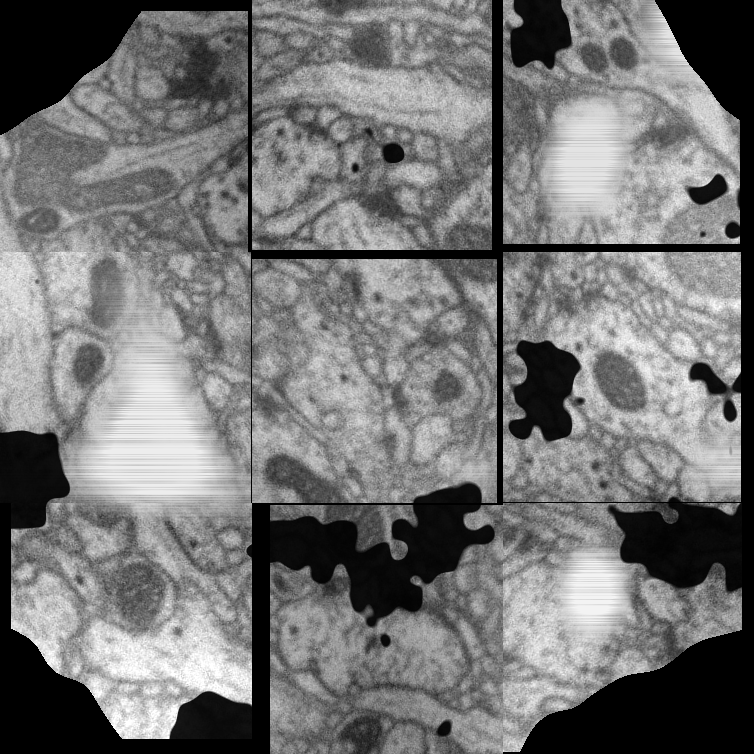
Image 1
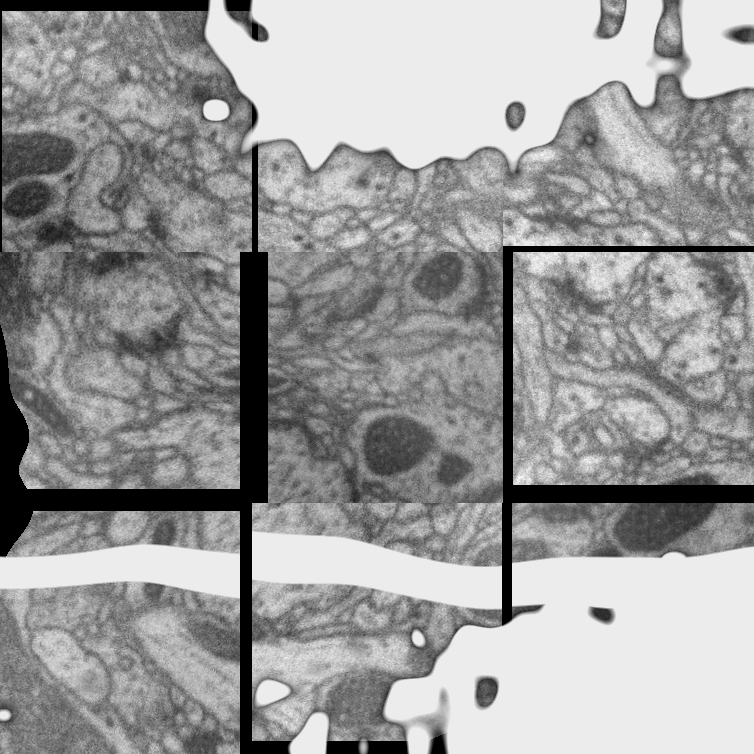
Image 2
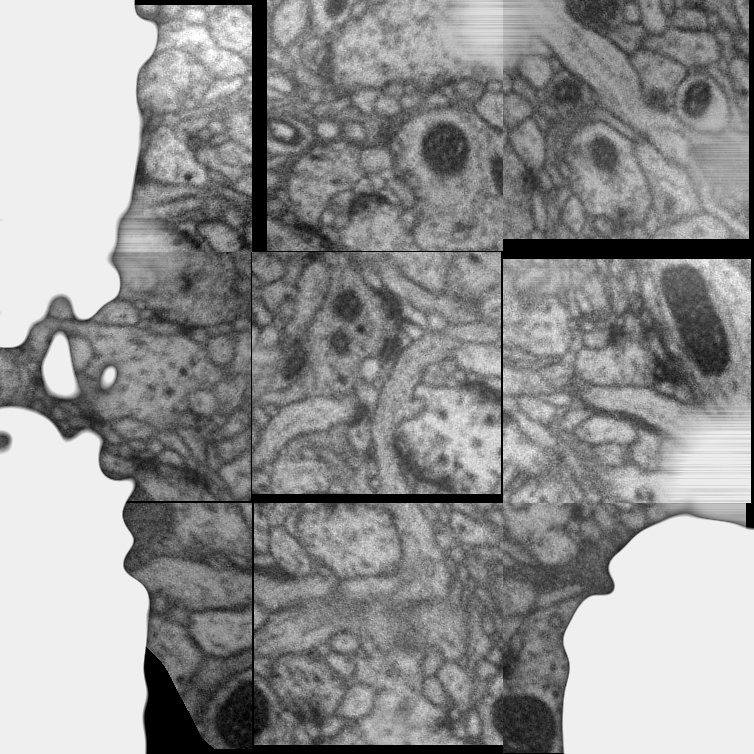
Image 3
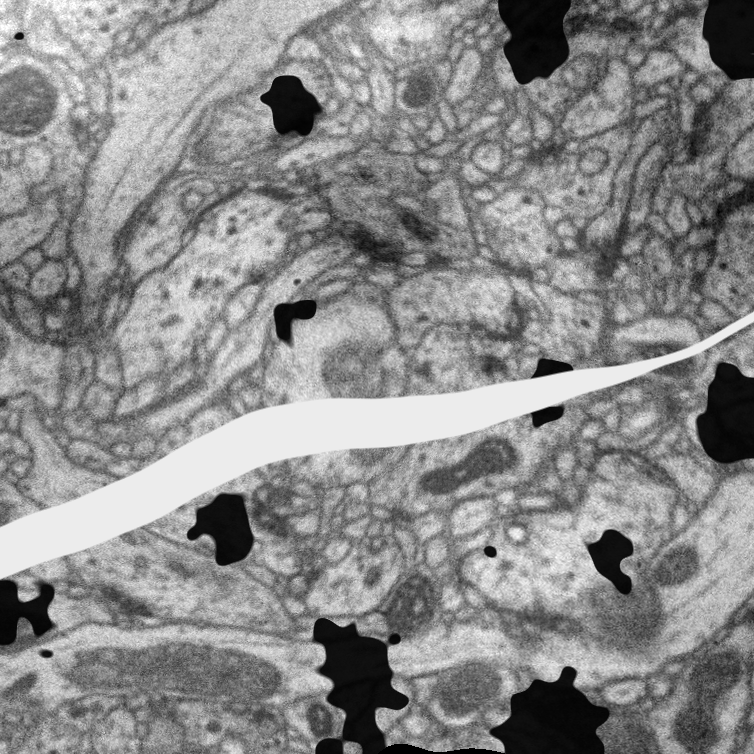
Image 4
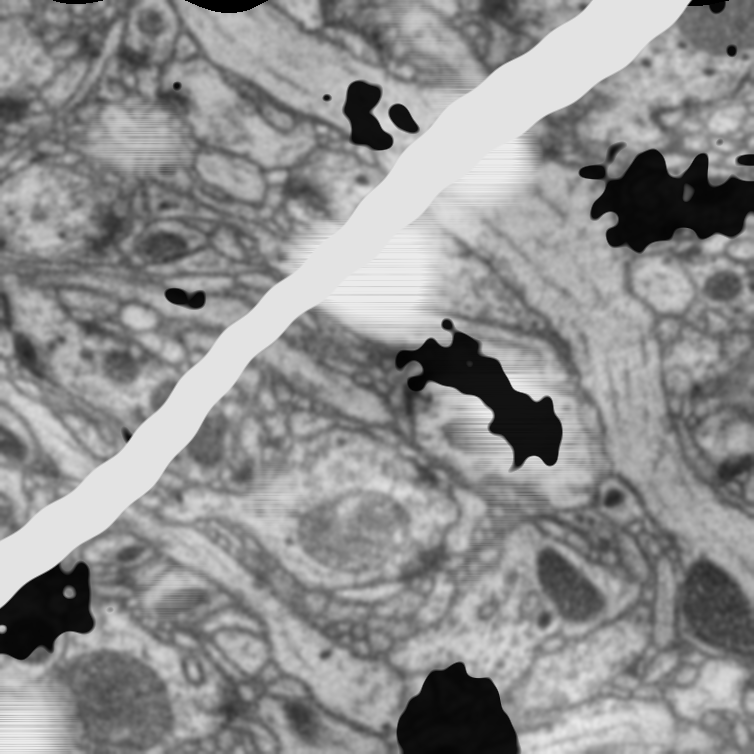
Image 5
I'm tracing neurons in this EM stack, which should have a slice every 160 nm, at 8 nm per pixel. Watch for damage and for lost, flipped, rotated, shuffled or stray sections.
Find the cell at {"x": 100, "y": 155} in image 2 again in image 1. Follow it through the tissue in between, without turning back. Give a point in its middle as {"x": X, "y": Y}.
{"x": 656, "y": 592}

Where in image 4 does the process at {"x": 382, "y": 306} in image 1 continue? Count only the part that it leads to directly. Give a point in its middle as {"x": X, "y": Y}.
{"x": 235, "y": 240}

